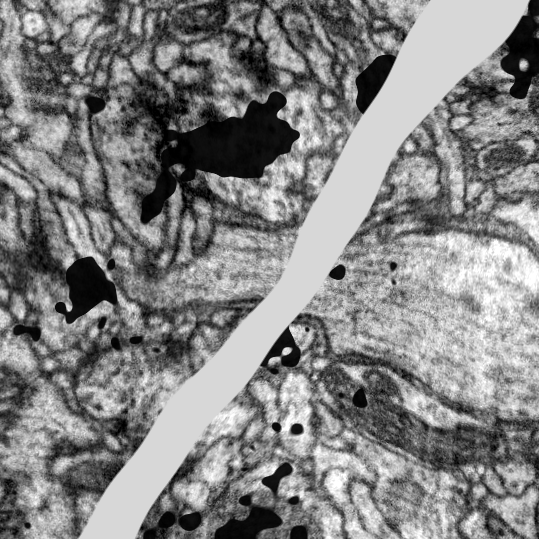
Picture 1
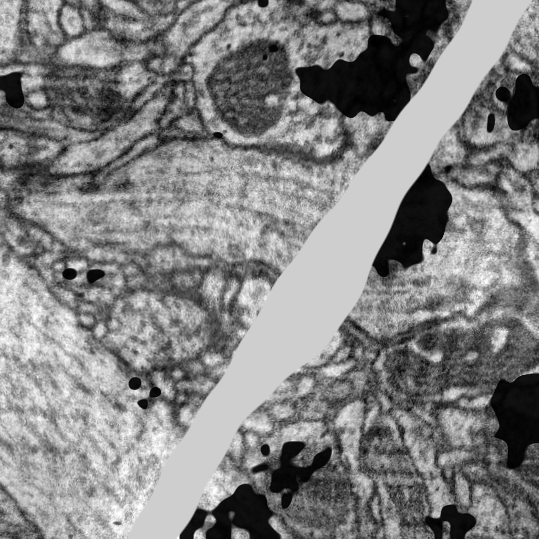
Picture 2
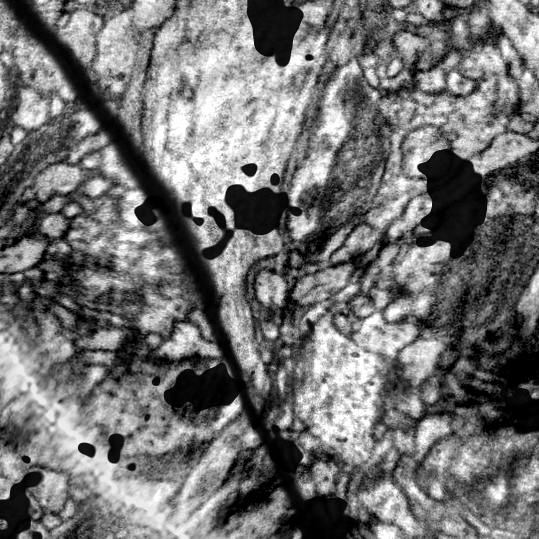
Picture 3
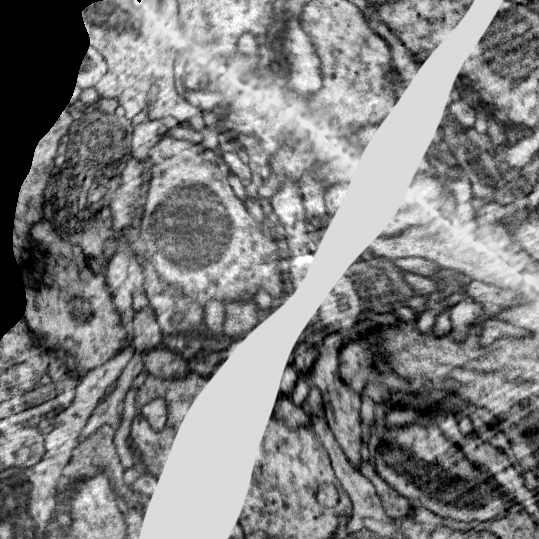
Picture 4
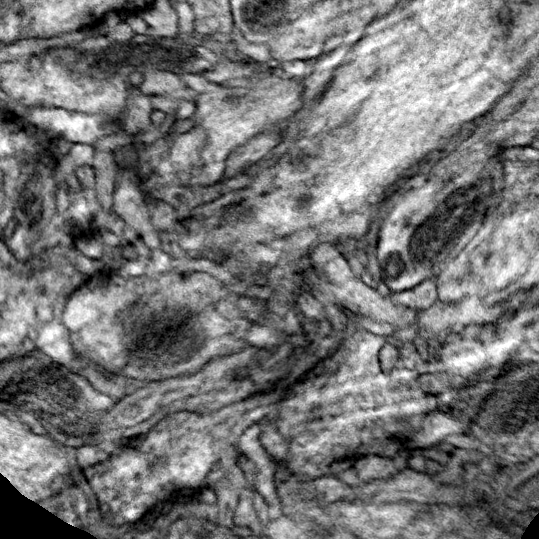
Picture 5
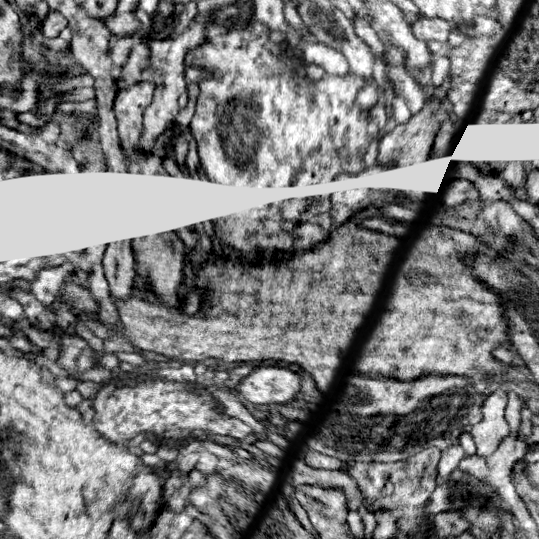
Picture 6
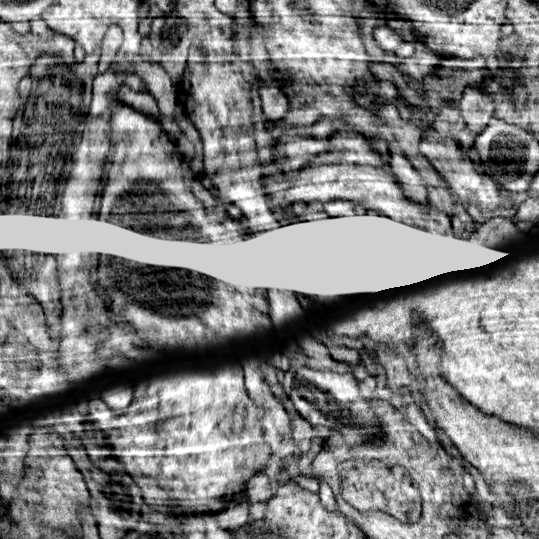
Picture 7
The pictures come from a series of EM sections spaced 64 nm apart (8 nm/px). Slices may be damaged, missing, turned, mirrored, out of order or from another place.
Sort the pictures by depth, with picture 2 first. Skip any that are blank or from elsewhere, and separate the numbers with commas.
2, 6, 1, 3, 5, 4, 7

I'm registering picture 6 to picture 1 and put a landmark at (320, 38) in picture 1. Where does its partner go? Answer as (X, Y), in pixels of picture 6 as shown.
(354, 30)

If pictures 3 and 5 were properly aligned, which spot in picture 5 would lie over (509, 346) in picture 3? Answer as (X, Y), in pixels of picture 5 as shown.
(510, 464)

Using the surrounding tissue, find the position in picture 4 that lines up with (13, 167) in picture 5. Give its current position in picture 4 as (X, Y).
(223, 41)

